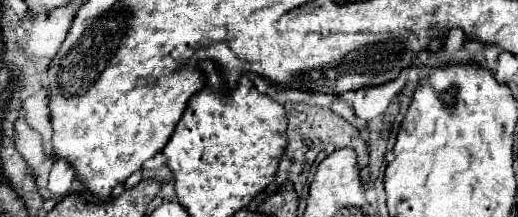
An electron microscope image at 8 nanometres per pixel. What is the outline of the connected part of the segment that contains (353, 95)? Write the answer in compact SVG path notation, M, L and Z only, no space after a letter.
M403 71L395 81L381 85L381 87L367 87L367 89L359 89L359 91L351 91L351 93L343 93L339 95L339 99L347 101L353 105L355 115L363 121L371 121L379 115L385 113L387 105L391 103L391 99L401 91L401 87L405 85L407 79L407 71Z

